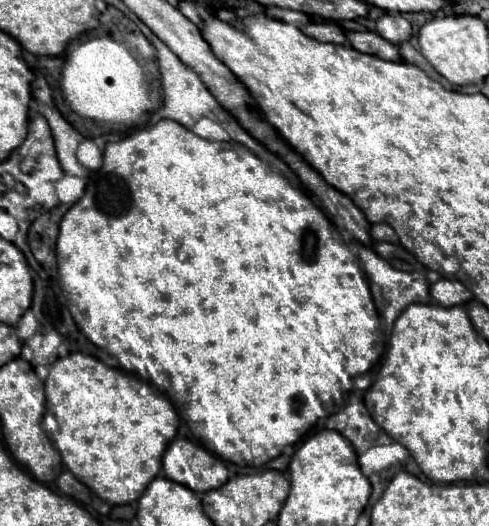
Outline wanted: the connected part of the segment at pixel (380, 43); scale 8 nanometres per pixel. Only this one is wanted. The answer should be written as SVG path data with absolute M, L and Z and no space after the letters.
M352 32L352 34L348 34L348 40L358 52L372 54L372 56L378 56L378 58L390 60L390 62L400 60L398 44L390 44L388 40L382 40L382 36L374 34L374 32L362 32L362 34Z

